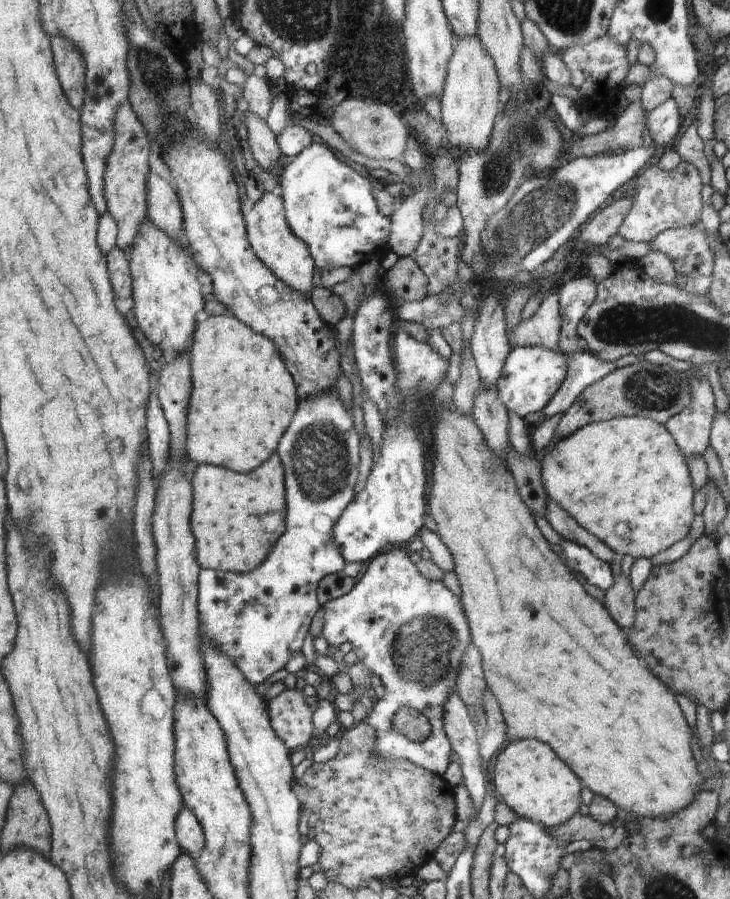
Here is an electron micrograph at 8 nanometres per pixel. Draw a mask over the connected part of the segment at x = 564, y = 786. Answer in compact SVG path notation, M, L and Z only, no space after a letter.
M516 739L500 751L491 772L494 786L502 800L520 818L529 819L546 829L569 820L580 806L580 781L549 744Z

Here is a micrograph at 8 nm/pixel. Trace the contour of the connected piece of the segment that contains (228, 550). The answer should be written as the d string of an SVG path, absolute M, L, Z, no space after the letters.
M274 454L266 466L260 465L252 473L240 473L208 463L198 464L193 483L196 496L193 531L198 539L198 560L202 568L245 573L260 566L286 528L285 476L278 454Z

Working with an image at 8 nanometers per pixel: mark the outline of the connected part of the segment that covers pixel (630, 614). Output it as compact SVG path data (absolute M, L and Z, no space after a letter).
M624 573L617 576L614 586L604 594L603 601L623 629L628 630L629 626L636 620L637 610L634 610L634 590L628 582Z

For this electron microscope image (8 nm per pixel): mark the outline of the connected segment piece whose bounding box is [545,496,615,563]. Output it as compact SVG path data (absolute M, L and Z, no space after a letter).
M546 496L545 519L558 532L562 539L571 539L590 549L596 557L610 563L615 552L601 541L596 535L588 532L558 501Z

